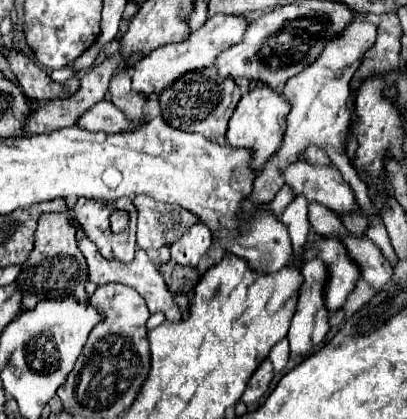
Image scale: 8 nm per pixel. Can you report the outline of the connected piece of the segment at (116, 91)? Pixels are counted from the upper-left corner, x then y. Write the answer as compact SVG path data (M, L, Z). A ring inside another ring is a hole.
M120 67L110 79L110 101L130 119L130 121L140 121L142 119L142 109L146 105L146 99L142 95L132 93L130 89L130 69Z

